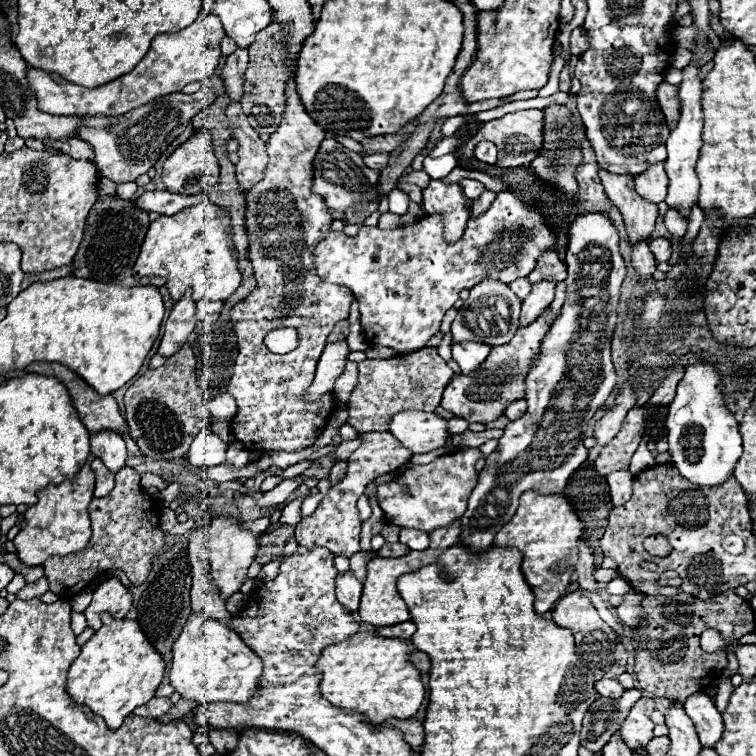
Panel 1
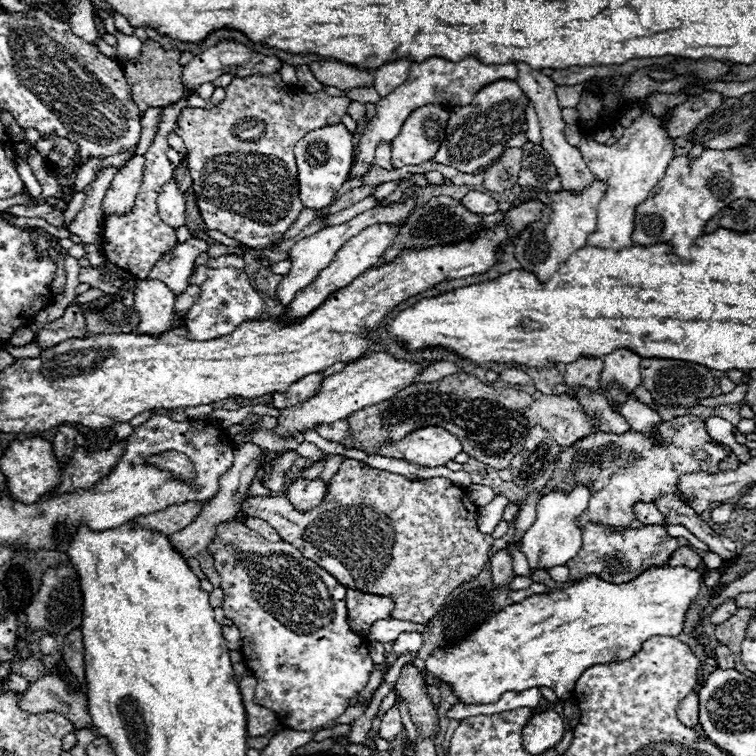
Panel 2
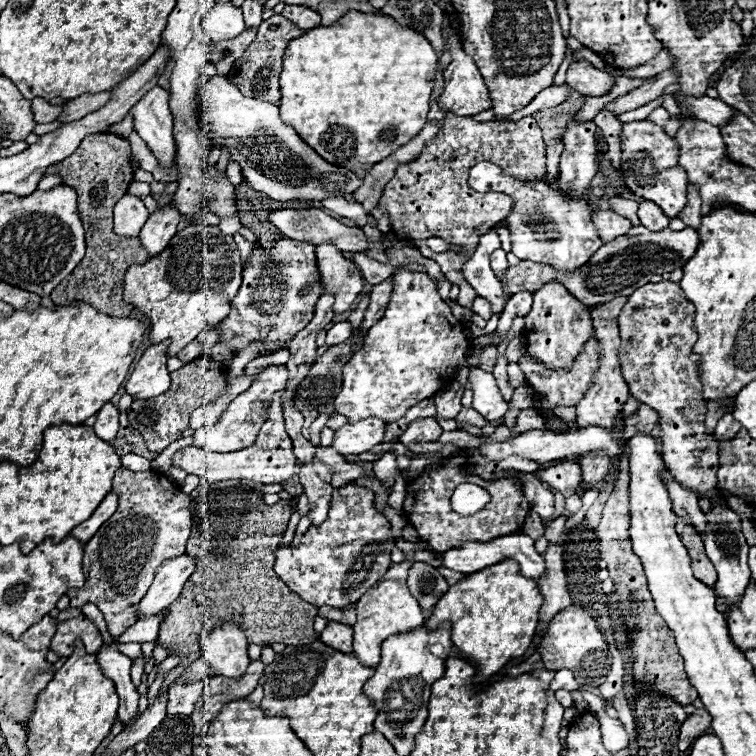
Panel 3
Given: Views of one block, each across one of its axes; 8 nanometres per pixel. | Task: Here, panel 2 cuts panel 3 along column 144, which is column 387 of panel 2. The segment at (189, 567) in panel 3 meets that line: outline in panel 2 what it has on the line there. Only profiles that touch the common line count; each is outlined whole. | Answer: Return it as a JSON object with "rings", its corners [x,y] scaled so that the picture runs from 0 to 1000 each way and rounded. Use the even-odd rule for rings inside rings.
{"rings":[[[458,778],[458,780],[460,780],[458,802],[460,802],[463,831],[479,841],[487,841],[489,828],[503,817],[513,817],[521,804],[521,794],[516,788],[479,786],[479,783],[463,780],[463,778]]]}

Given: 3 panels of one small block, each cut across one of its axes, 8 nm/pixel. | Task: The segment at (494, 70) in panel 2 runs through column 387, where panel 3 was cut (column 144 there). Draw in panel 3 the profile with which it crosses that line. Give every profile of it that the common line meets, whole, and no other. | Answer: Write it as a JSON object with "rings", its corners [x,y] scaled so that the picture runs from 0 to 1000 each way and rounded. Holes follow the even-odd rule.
{"rings":[[[204,114],[180,140],[175,140],[172,151],[177,153],[177,172],[196,190],[201,204],[206,206],[212,222],[228,222],[233,212],[233,190],[228,180],[228,148],[222,146],[225,124]]]}

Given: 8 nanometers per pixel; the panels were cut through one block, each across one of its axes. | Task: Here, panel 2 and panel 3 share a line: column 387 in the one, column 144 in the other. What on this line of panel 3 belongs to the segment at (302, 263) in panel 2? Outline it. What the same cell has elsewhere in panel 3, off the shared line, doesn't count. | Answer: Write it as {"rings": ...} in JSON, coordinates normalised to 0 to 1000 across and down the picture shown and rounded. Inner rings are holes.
{"rings":[[[161,259],[151,272],[151,307],[167,315],[177,315],[185,310],[185,302],[196,291],[196,278],[190,267],[180,259]]]}

